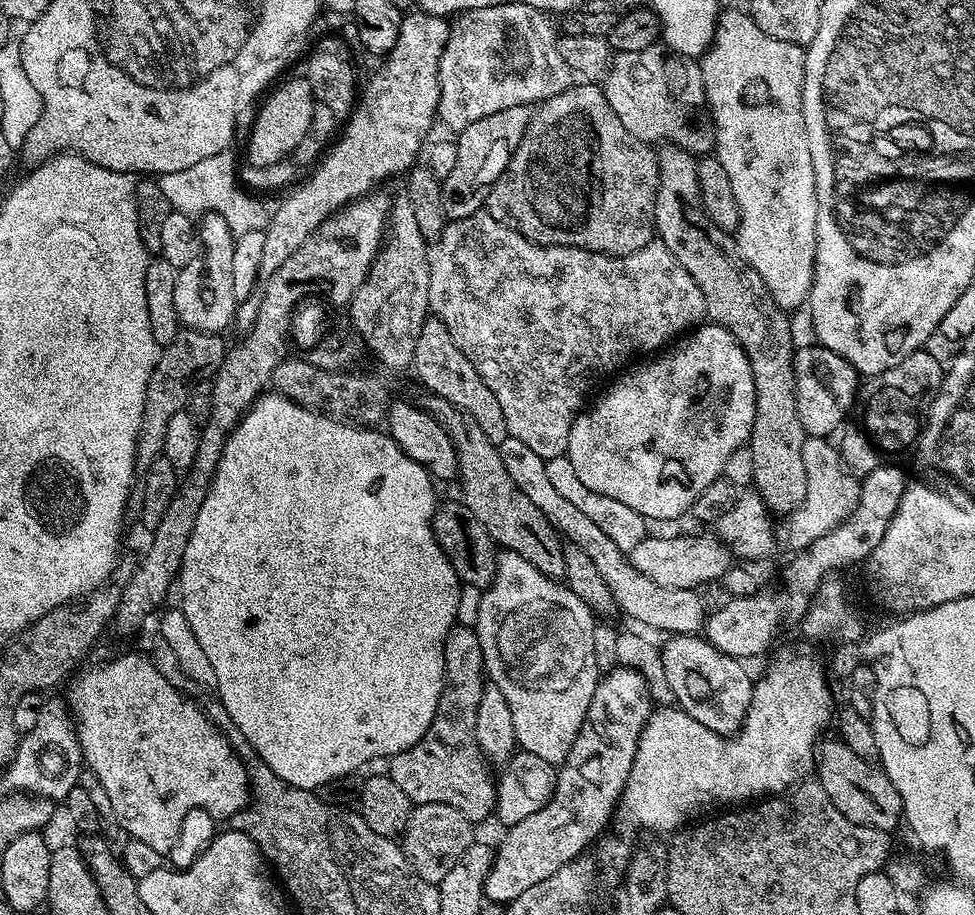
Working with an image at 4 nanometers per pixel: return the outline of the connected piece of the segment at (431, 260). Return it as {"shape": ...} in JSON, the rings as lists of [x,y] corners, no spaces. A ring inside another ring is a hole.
{"shape":[[[486,210],[475,212],[461,220],[448,220],[439,235],[431,241],[428,250],[428,307],[431,315],[445,324],[454,344],[473,363],[482,381],[498,398],[499,405],[502,406],[503,417],[506,418],[508,435],[518,438],[518,442],[526,442],[526,446],[530,446],[530,450],[534,450],[538,458],[546,461],[567,453],[572,424],[586,404],[584,395],[603,376],[610,375],[611,377],[617,370],[623,369],[625,367],[623,364],[635,352],[653,351],[652,353],[655,353],[663,349],[669,342],[675,341],[693,326],[699,325],[705,319],[706,313],[702,290],[698,290],[694,278],[690,278],[690,274],[682,270],[674,254],[670,254],[670,250],[666,250],[666,246],[658,238],[652,239],[646,246],[626,256],[609,256],[603,252],[588,252],[584,248],[572,248],[569,244],[546,244],[546,250],[518,250],[516,244],[523,236],[511,224],[503,220],[495,220]]]}

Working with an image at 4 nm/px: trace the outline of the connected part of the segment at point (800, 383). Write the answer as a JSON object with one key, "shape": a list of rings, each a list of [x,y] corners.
{"shape":[[[821,344],[800,347],[793,353],[795,409],[805,435],[829,437],[845,423],[860,386],[860,376],[852,364]]]}

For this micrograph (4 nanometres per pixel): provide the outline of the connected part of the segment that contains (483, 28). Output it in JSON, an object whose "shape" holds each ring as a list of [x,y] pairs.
{"shape":[[[483,8],[470,12],[472,16],[468,15],[468,20],[457,15],[449,27],[448,41],[438,66],[438,120],[445,129],[465,128],[470,122],[478,122],[478,118],[486,118],[486,114],[498,114],[498,110],[519,104],[532,106],[572,87],[574,73],[560,57],[556,59],[556,68],[552,68],[552,76],[488,76],[488,12]]]}

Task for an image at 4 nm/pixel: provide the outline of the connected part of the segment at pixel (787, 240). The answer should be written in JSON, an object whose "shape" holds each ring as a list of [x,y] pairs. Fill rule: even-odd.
{"shape":[[[728,8],[716,17],[716,33],[712,38],[703,56],[699,57],[698,63],[702,70],[702,82],[706,88],[708,110],[712,113],[712,122],[716,130],[716,143],[714,155],[722,162],[722,170],[730,177],[730,190],[734,190],[734,202],[738,202],[740,211],[740,224],[736,227],[734,239],[744,260],[754,270],[758,270],[760,277],[765,280],[769,289],[776,290],[780,280],[772,276],[776,268],[772,265],[772,256],[780,256],[784,252],[784,276],[788,280],[800,280],[796,288],[800,294],[807,294],[812,289],[812,267],[814,266],[814,254],[816,253],[816,191],[814,190],[814,166],[810,162],[810,146],[806,138],[806,126],[804,125],[804,53],[805,49],[798,44],[782,42],[778,38],[770,38],[752,21],[747,11],[739,12],[736,8]]]}

